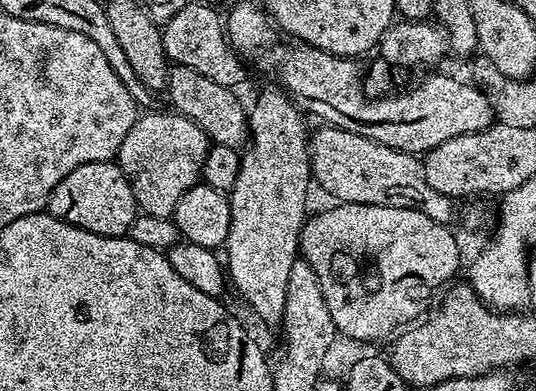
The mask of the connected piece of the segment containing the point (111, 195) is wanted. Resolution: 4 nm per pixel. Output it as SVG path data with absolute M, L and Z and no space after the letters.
M112 160L86 162L86 166L70 170L70 174L54 186L46 211L54 218L90 230L90 234L103 236L128 236L138 215L134 190L119 163Z

